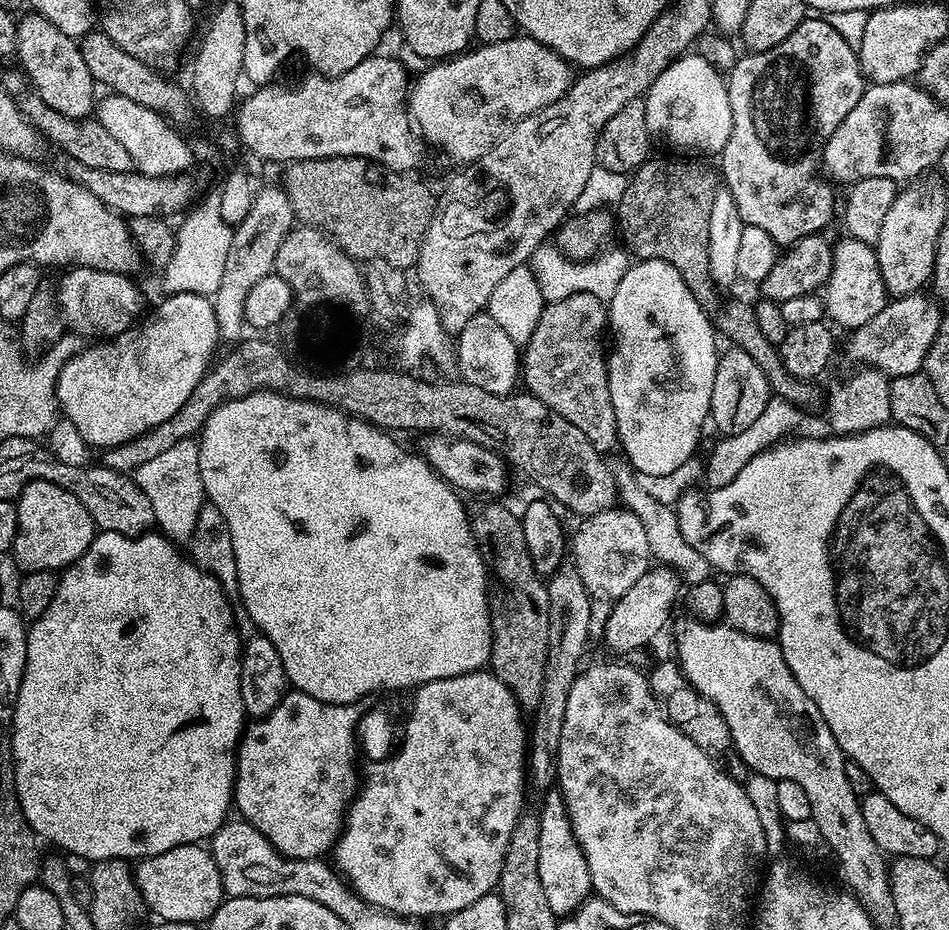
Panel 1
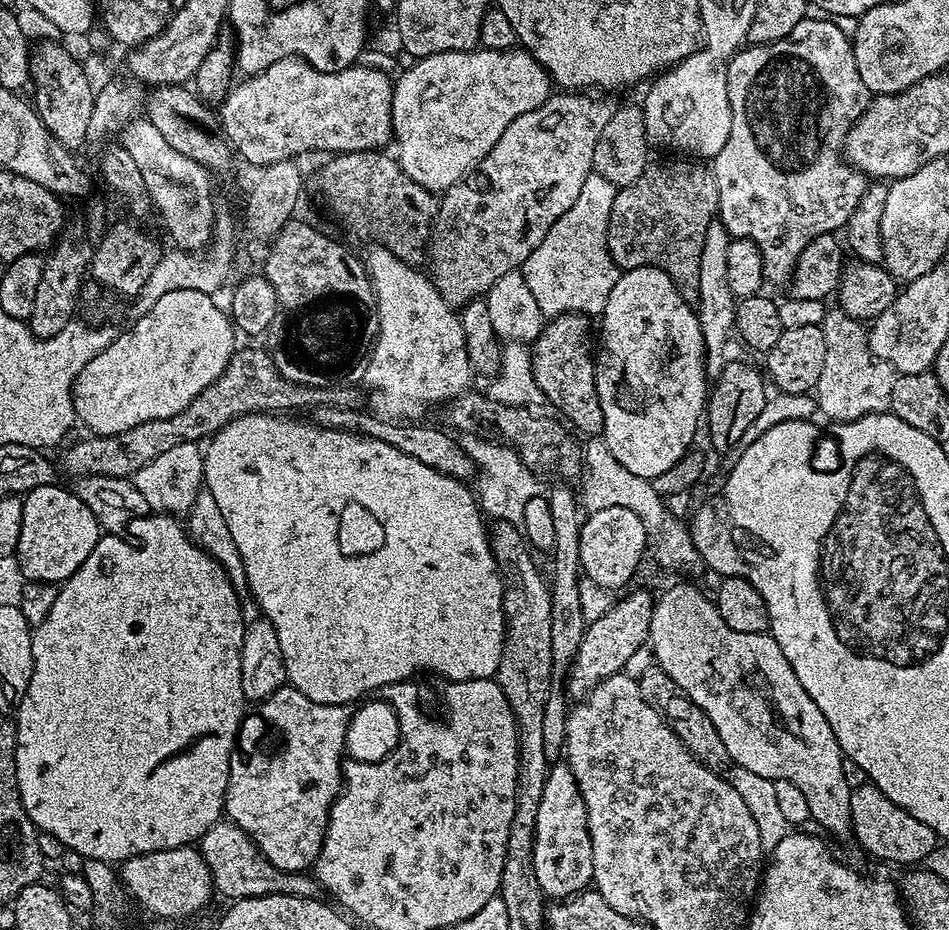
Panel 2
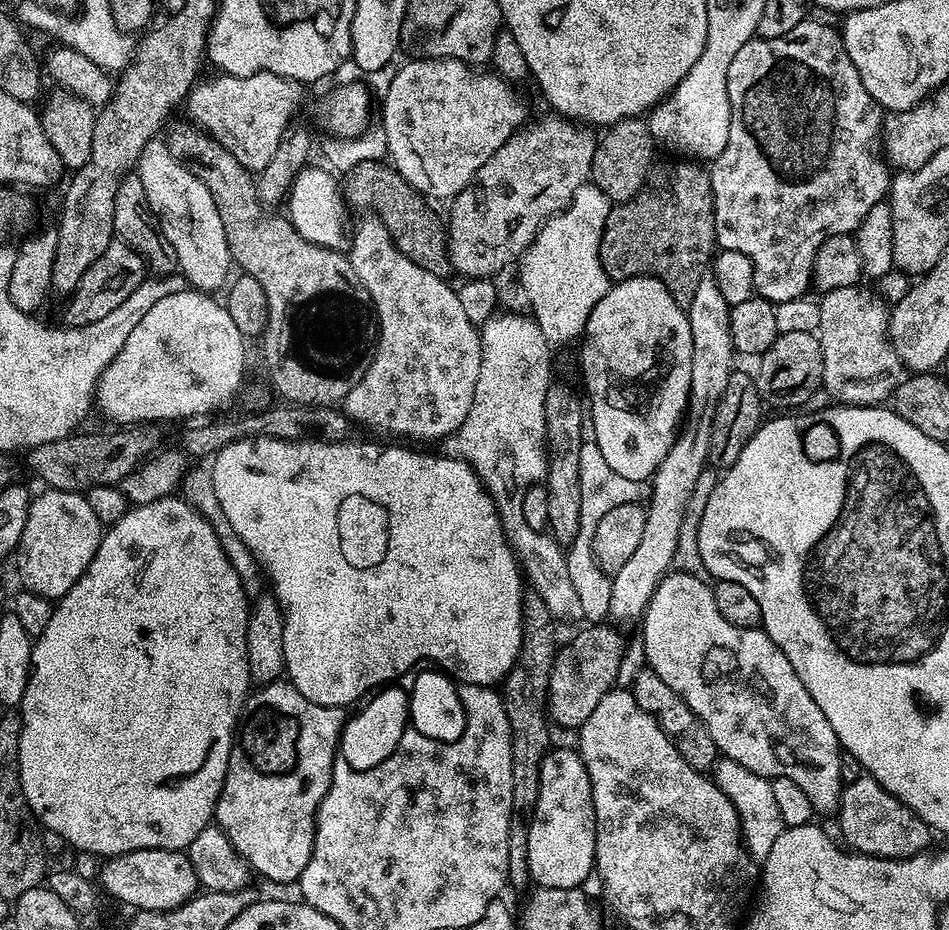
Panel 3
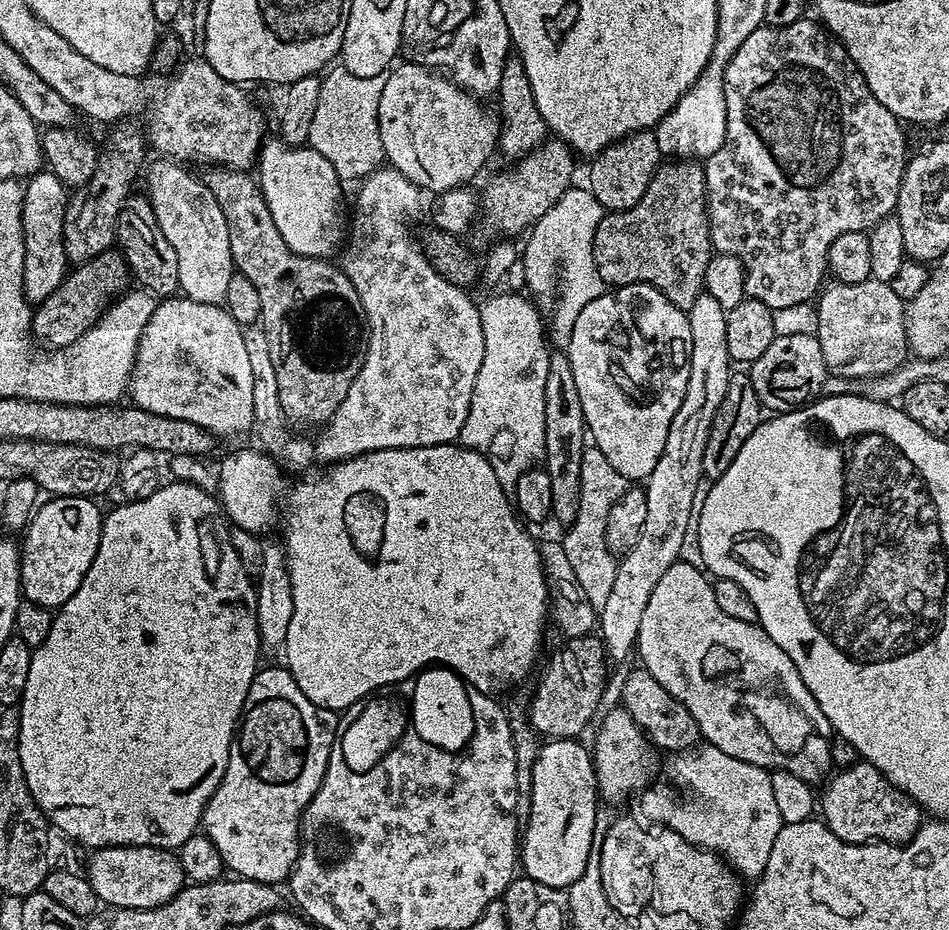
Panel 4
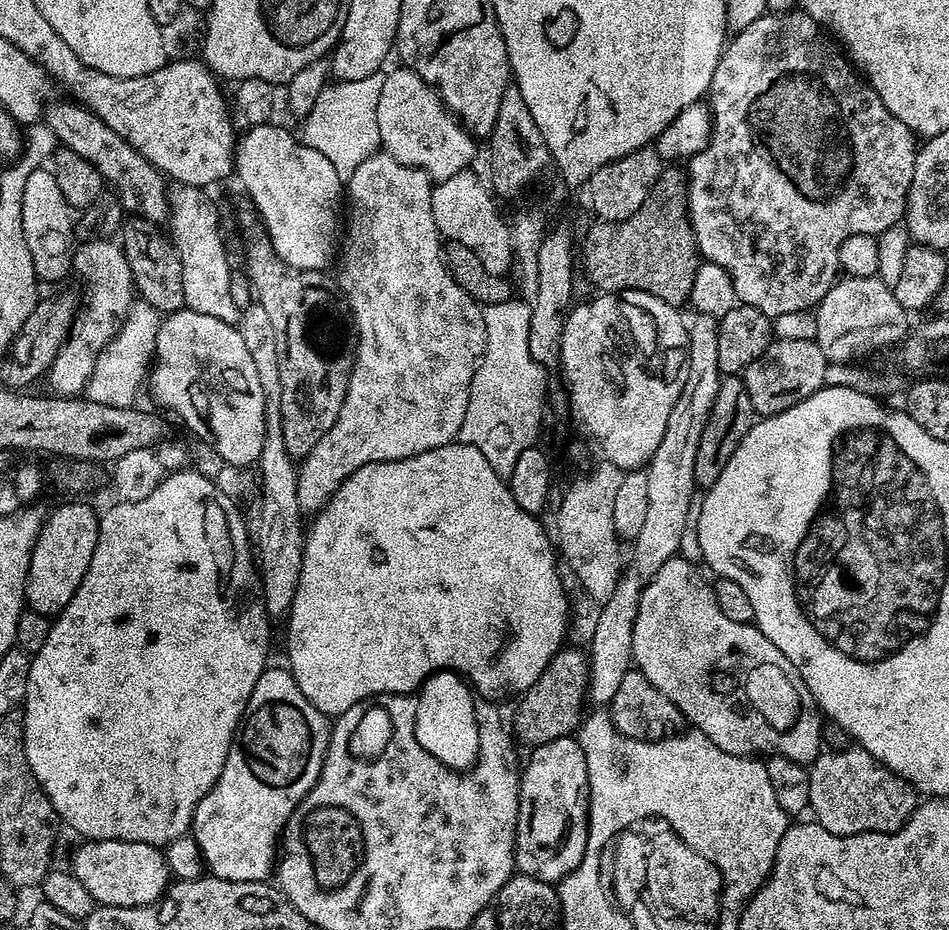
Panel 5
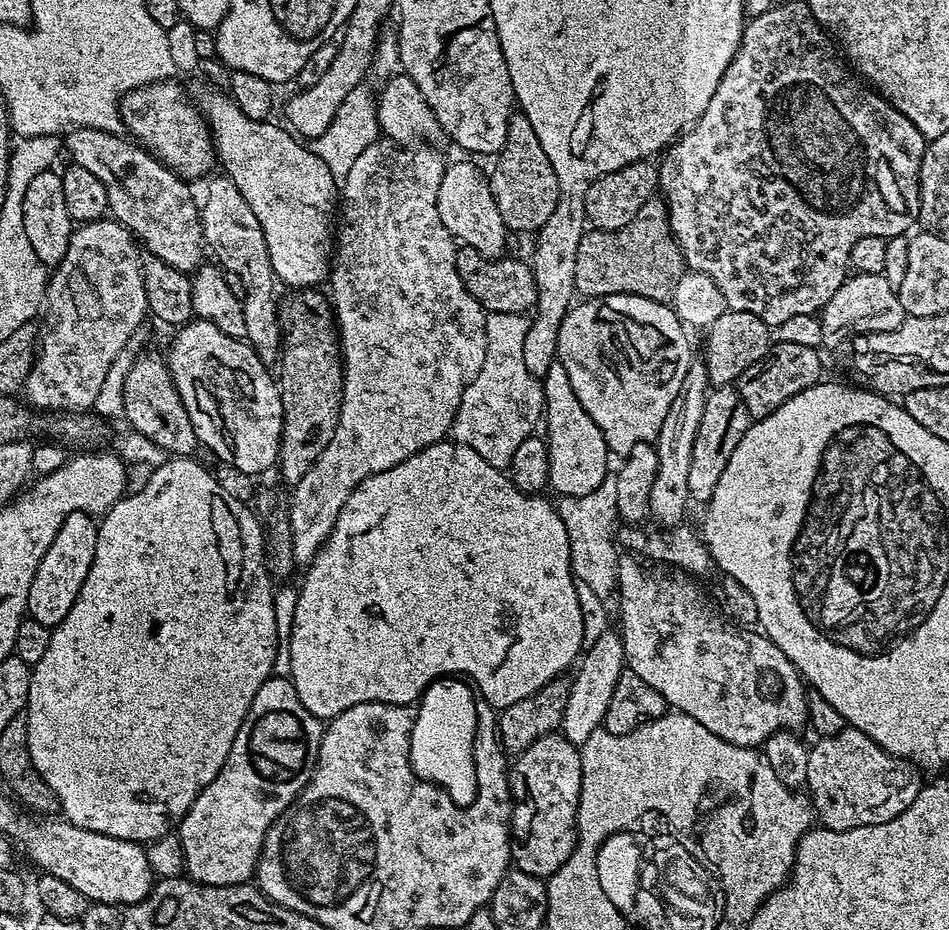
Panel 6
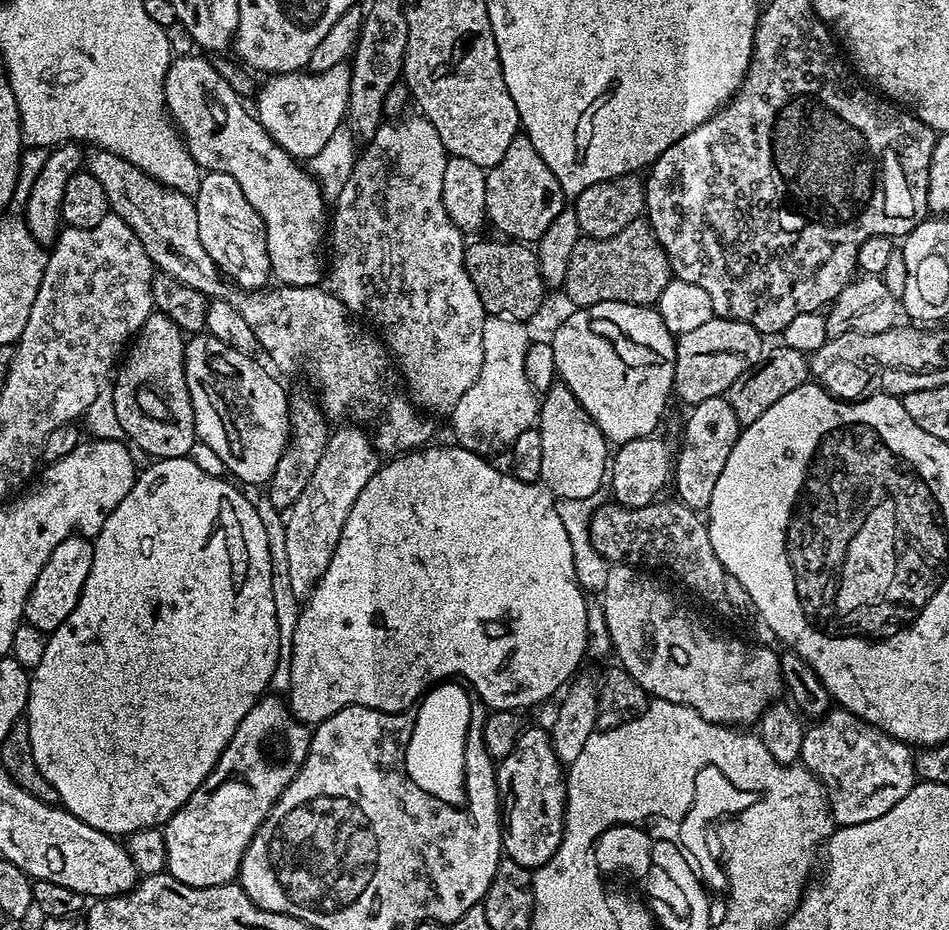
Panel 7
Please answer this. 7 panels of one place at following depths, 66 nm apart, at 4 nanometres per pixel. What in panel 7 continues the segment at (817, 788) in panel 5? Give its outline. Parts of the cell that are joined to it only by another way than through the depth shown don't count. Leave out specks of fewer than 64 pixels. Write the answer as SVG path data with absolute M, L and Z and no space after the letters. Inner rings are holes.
M842 707L830 710L811 726L805 727L799 763L820 780L823 791L828 793L826 806L832 812L831 819L840 826L858 826L858 822L882 818L882 814L887 814L897 802L902 802L902 798L906 798L918 783L913 749Z

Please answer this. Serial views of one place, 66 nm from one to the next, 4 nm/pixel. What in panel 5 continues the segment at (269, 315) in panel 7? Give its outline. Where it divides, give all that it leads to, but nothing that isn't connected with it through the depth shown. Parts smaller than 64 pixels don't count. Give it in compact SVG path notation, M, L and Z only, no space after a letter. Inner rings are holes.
M60 100L57 104L49 103L44 110L43 123L48 124L50 130L54 130L57 141L63 147L81 154L82 158L103 174L105 181L111 187L115 186L117 201L127 213L138 215L155 224L163 223L170 214L167 198L168 184L163 173L157 171L121 136L114 134L114 130L110 130L110 126L106 126L106 122L99 120L90 109L78 102L71 103L66 100Z

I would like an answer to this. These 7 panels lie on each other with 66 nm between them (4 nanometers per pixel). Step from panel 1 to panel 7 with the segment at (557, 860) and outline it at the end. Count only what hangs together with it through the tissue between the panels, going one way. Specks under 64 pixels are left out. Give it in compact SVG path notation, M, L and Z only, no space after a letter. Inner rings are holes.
M525 727L510 754L496 764L496 785L502 805L502 852L529 870L541 868L558 850L564 833L566 768L560 763L547 727Z

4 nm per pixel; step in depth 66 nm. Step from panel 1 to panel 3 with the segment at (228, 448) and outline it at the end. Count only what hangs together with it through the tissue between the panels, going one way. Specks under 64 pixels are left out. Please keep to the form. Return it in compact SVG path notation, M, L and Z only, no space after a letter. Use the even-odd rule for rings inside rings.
M271 436L241 438L217 451L210 469L218 506L233 534L252 551L263 575L269 581L272 579L270 592L280 607L346 608L346 612L324 614L316 622L314 630L284 630L282 634L287 679L306 699L309 700L311 696L332 696L334 690L336 696L344 696L344 706L350 706L350 698L359 701L373 690L399 681L399 676L406 675L408 671L411 673L419 660L433 660L433 665L439 666L448 676L464 684L485 686L499 685L514 666L524 641L526 580L522 575L522 565L508 542L508 534L496 512L492 493L484 487L480 475L468 461L452 456L427 456L424 452L391 448L388 444L371 448L368 444L355 444L352 438L337 442L315 438L281 440Z

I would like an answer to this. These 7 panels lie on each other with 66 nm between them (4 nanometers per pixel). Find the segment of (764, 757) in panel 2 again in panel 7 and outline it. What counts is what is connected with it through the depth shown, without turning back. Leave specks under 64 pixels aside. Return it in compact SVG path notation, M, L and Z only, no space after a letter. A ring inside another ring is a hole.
M630 564L611 565L602 593L604 621L608 627L611 651L616 652L624 671L630 673L634 682L642 686L649 697L691 706L702 718L715 724L729 726L752 726L759 721L768 705L779 701L785 691L780 673L780 658L768 648L735 640L732 636L719 636L703 628L694 617L667 592L647 580L641 569Z

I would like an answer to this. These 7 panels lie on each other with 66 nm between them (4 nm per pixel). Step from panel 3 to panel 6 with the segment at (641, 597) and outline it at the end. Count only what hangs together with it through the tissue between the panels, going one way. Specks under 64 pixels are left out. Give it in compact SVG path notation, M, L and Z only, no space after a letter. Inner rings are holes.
M694 362L686 370L686 378L682 382L682 390L678 394L678 398L674 398L674 402L670 406L670 410L666 414L666 422L662 422L662 430L656 436L654 441L654 447L658 454L658 472L654 474L654 486L650 489L650 510L648 511L649 517L654 521L657 520L657 525L663 526L664 528L675 528L677 524L681 523L685 519L684 511L687 510L688 504L690 505L690 497L688 494L688 487L686 486L686 477L690 470L690 450L694 448L694 434L698 432L698 422L702 420L702 410L704 409L704 397L708 395L710 391L710 381L708 379L708 372L704 369L703 363ZM609 630L602 634L595 642L587 645L575 665L570 676L566 710L562 714L559 731L571 743L577 746L584 744L590 734L594 734L603 725L606 718L606 706L610 704L610 694L618 684L618 678L626 670L624 659L624 643L620 640L620 633Z

